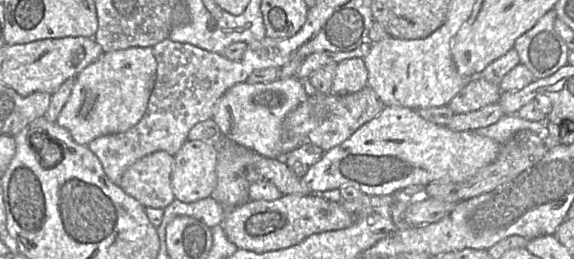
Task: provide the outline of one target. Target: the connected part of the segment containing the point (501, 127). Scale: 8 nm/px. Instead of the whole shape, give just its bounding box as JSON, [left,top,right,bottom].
[475,114,548,144]

